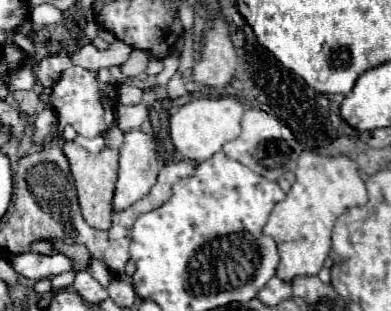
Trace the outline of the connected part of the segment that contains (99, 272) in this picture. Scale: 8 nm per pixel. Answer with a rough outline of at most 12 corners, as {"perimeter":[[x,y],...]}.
{"perimeter":[[90,259],[88,271],[102,287],[108,287],[114,275],[102,261]]}

